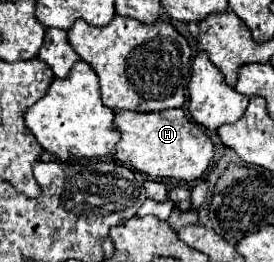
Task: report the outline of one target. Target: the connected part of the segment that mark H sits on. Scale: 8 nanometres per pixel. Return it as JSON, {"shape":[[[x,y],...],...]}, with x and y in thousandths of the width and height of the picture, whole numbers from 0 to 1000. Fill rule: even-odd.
{"shape":[[[609,416],[573,431],[507,424],[427,424],[420,477],[442,492],[442,538],[420,561],[420,592],[449,630],[536,660],[566,683],[646,683],[712,691],[755,653],[785,599],[785,553],[734,477],[719,477],[668,416]]]}

